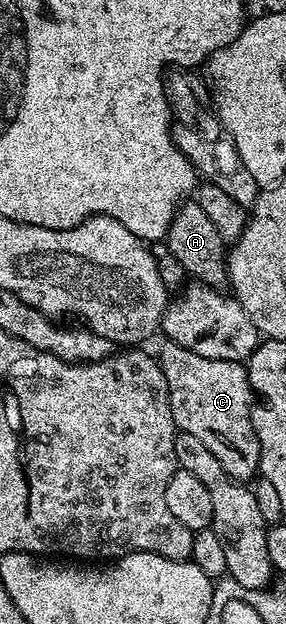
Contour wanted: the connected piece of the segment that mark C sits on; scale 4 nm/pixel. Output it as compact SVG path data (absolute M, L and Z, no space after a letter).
M165 340L163 344L158 360L162 375L166 375L170 411L177 430L196 436L217 457L218 463L222 463L234 481L251 482L260 471L260 448L258 435L254 435L254 394L248 382L247 368L238 361L194 355L194 351L186 351L186 347L173 341Z

